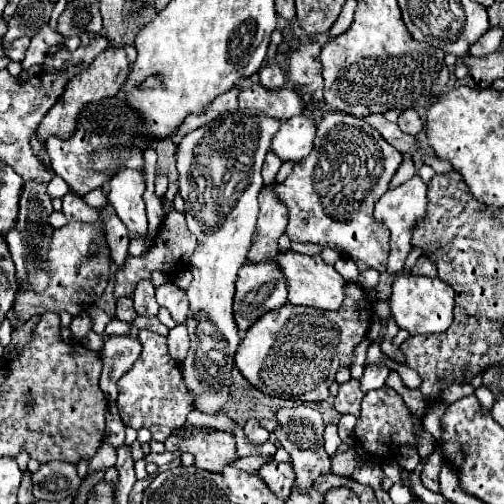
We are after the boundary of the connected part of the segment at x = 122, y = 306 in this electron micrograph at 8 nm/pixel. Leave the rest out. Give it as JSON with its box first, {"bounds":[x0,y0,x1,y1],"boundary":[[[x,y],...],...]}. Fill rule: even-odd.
{"bounds":[117,297,137,321],"boundary":[[[121,297],[121,299],[117,299],[117,319],[121,319],[121,321],[133,321],[135,317],[137,317],[137,313],[135,313],[135,309],[133,309],[133,299],[131,297]]]}

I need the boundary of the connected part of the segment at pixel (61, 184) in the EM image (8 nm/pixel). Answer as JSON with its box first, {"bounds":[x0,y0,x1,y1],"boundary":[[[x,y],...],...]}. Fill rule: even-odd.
{"bounds":[47,177,69,197],"boundary":[[[53,177],[49,181],[47,189],[49,189],[49,195],[51,197],[63,197],[69,191],[69,185],[65,185],[65,181],[61,181],[61,177]]]}

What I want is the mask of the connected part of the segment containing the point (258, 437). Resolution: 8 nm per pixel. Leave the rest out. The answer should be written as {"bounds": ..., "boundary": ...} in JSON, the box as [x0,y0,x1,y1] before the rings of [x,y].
{"bounds":[243,419,269,443],"boundary":[[[249,419],[243,429],[247,433],[247,439],[253,441],[253,443],[263,443],[263,441],[269,439],[269,431],[261,425],[259,419]]]}

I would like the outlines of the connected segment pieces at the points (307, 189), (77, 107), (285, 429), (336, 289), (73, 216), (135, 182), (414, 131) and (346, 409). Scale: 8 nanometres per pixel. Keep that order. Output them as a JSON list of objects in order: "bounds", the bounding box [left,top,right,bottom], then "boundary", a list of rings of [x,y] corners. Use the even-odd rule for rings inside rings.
[{"bounds":[275,111,403,273],"boundary":[[[343,111],[327,113],[317,125],[313,153],[305,157],[305,161],[297,163],[291,175],[275,189],[279,199],[285,201],[289,209],[289,225],[285,231],[287,237],[293,243],[315,243],[321,247],[331,247],[343,257],[353,259],[359,271],[373,267],[383,273],[387,269],[389,257],[389,231],[383,225],[377,225],[373,209],[379,197],[389,189],[389,181],[401,163],[403,153],[391,147],[373,127],[369,127],[369,123]]]},{"bounds":[37,49,129,143],"boundary":[[[105,49],[101,51],[93,63],[79,67],[79,73],[75,77],[69,79],[69,85],[65,85],[65,93],[61,95],[61,101],[57,101],[57,105],[53,105],[53,109],[49,109],[49,113],[43,117],[37,133],[41,137],[41,141],[45,143],[45,139],[49,135],[59,135],[59,137],[69,137],[73,133],[73,125],[77,123],[77,113],[89,103],[89,101],[97,101],[101,97],[111,97],[115,95],[121,85],[127,81],[129,75],[129,61],[127,61],[127,53],[125,49]]]},{"bounds":[275,405,331,489],"boundary":[[[301,405],[295,409],[279,409],[279,413],[277,413],[275,435],[277,435],[279,443],[291,455],[291,463],[293,463],[293,469],[297,475],[295,485],[301,489],[307,489],[317,477],[325,475],[331,469],[331,457],[323,449],[323,429],[325,429],[325,423],[321,419],[321,413],[313,407]]]},{"bounds":[277,251,347,311],"boundary":[[[287,251],[287,253],[279,253],[277,263],[289,281],[291,305],[305,305],[305,307],[315,307],[325,311],[337,311],[343,305],[347,281],[335,271],[333,265],[327,265],[321,259],[321,255],[301,255],[295,251]]]},{"bounds":[63,191,99,223],"boundary":[[[69,191],[63,197],[63,213],[67,215],[69,221],[87,221],[87,223],[97,223],[99,221],[99,209],[87,205],[79,193]]]},{"bounds":[109,169,147,235],"boundary":[[[119,169],[109,181],[109,201],[117,215],[129,229],[131,235],[147,233],[147,211],[145,211],[145,173],[137,169]]]},{"bounds":[397,109,423,135],"boundary":[[[413,109],[403,111],[403,113],[399,115],[397,125],[399,125],[399,129],[401,129],[403,133],[409,133],[409,135],[419,135],[419,133],[423,131],[423,121],[421,121],[419,113],[413,111]]]},{"bounds":[335,379,363,415],"boundary":[[[349,379],[347,383],[341,383],[339,385],[339,393],[335,397],[335,409],[345,415],[345,413],[351,413],[351,415],[359,415],[361,411],[361,401],[363,401],[363,395],[361,393],[361,383],[359,379]]]}]

